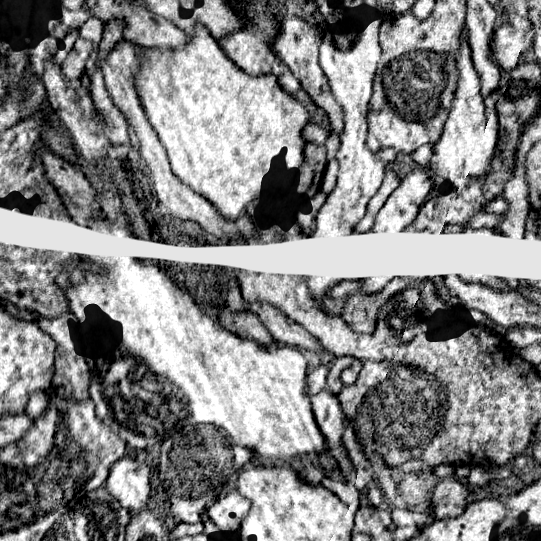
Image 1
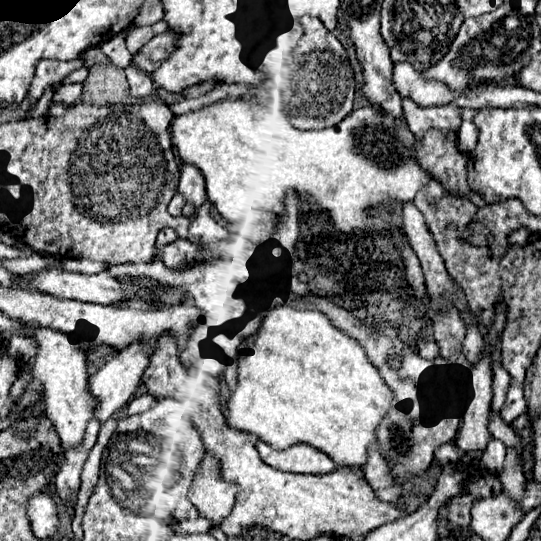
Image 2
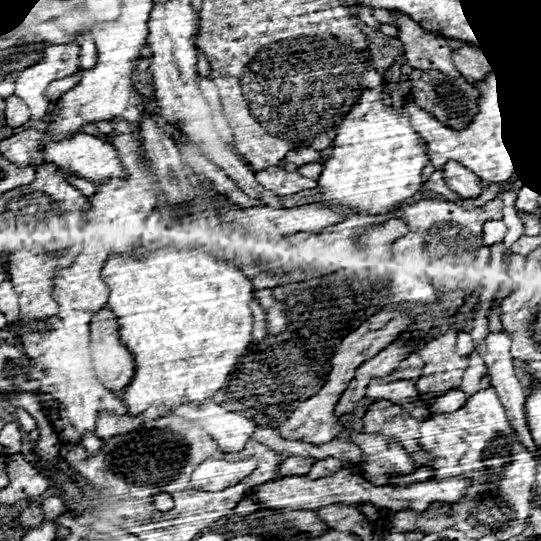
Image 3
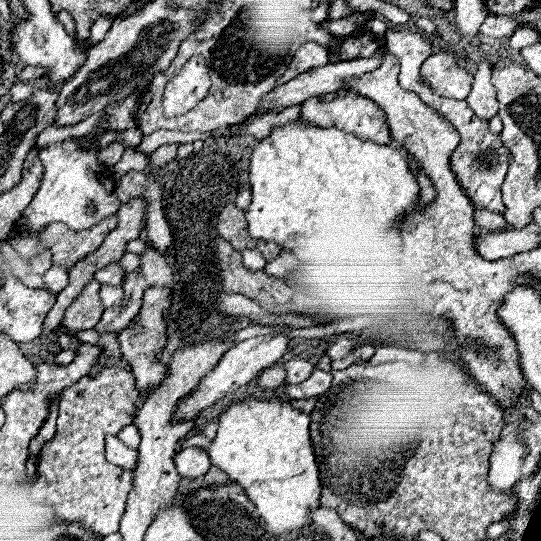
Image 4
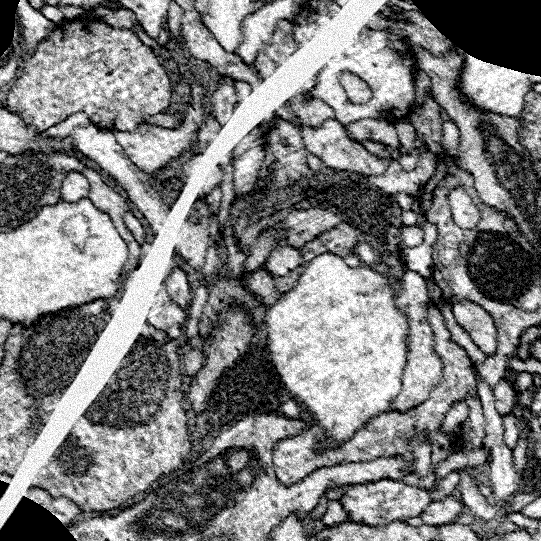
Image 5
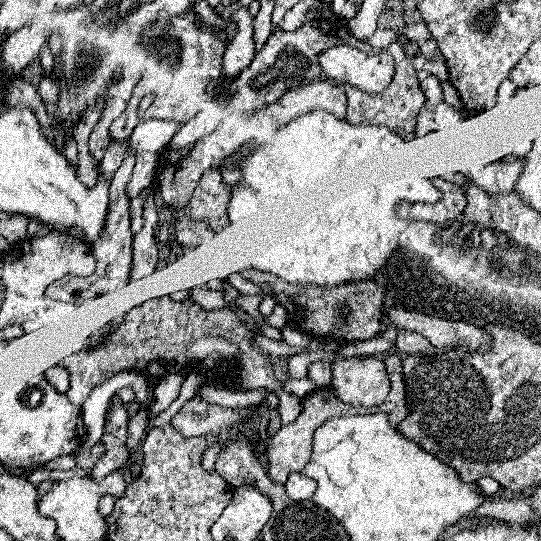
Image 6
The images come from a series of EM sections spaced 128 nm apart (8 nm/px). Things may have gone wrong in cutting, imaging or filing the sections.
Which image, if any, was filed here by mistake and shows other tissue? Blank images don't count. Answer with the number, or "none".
none

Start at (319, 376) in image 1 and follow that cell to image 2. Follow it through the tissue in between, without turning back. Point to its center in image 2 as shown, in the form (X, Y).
(93, 183)

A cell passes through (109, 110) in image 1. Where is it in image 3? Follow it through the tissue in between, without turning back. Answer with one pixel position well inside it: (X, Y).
(230, 431)

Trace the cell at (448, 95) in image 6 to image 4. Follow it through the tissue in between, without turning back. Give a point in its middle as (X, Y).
(486, 219)

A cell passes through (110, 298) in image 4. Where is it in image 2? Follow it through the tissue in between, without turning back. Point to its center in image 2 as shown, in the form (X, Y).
(539, 287)

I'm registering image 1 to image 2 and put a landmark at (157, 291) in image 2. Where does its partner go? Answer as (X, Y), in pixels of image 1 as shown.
(377, 296)

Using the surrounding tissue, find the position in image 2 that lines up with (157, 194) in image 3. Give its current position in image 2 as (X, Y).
(158, 347)

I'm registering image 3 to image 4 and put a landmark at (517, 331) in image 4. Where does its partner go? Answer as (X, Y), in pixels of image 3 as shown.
(112, 68)

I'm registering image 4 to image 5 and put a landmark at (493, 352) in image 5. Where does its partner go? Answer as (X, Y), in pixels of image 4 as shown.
(336, 55)

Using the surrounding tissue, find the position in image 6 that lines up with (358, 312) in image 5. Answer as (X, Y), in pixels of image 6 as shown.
(267, 165)

